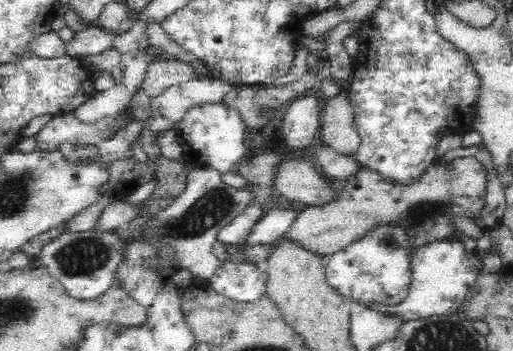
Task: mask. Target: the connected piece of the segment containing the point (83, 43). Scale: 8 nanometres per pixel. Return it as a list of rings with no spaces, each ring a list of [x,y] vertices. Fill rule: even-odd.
[[[95,26],[74,32],[67,41],[62,41],[63,54],[69,58],[99,54],[113,46],[114,33],[105,32]]]

